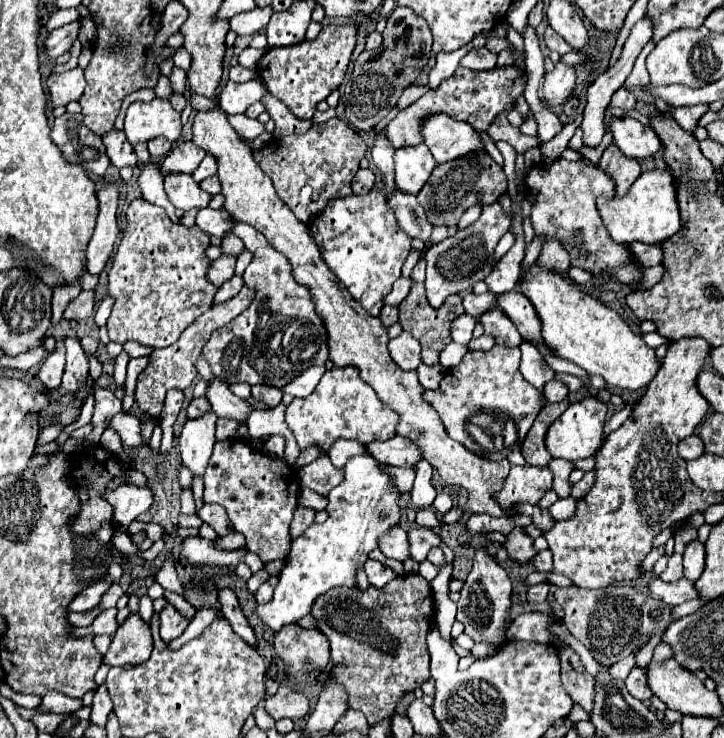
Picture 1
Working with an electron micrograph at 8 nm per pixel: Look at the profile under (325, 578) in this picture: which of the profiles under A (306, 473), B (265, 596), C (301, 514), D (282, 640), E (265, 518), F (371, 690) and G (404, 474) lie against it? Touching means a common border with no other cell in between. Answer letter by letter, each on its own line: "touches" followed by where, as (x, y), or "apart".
A: touches (339, 484)
B: touches (273, 593)
C: touches (302, 533)
D: touches (285, 626)
E: touches (289, 549)
F: touches (328, 591)
G: touches (392, 482)

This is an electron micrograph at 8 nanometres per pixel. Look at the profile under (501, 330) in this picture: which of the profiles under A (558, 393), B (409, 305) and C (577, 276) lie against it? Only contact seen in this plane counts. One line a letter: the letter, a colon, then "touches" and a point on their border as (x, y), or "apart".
A: apart
B: apart
C: apart

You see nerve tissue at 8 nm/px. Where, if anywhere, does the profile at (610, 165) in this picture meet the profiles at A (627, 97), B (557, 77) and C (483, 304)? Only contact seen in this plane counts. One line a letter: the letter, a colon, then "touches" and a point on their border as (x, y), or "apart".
A: apart
B: apart
C: apart

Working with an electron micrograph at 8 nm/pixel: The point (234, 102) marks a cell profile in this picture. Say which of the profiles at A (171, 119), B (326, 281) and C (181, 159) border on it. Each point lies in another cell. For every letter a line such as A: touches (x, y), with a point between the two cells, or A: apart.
A: apart
B: touches (223, 109)
C: apart

